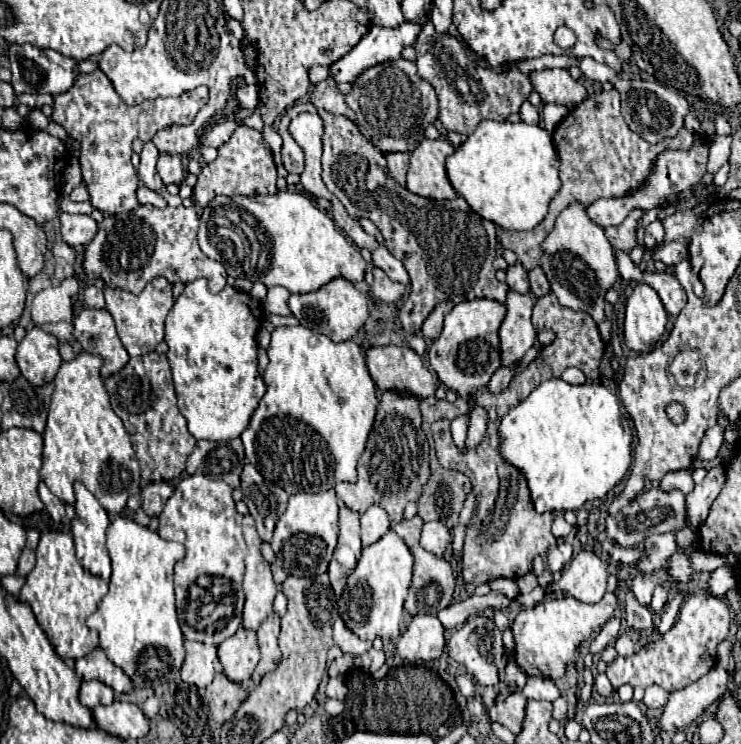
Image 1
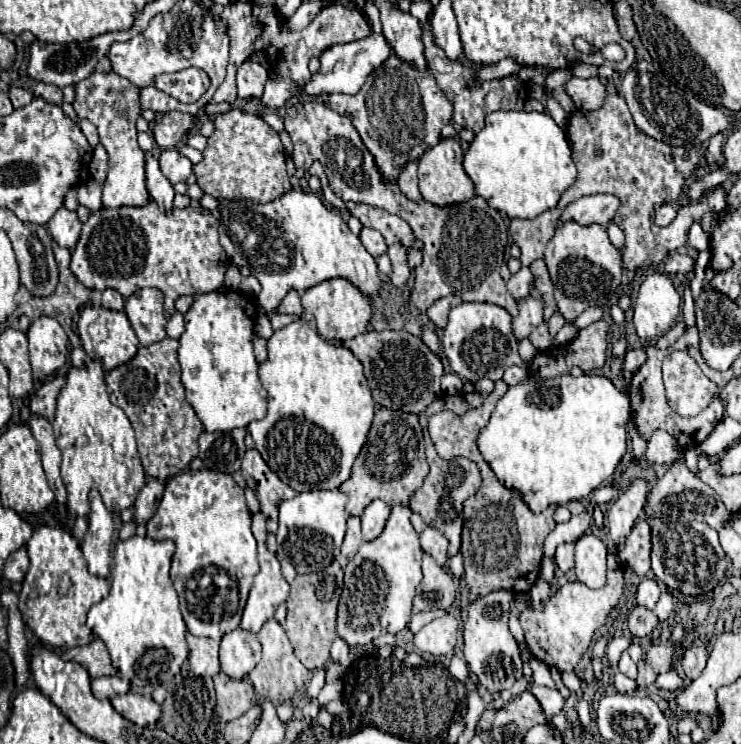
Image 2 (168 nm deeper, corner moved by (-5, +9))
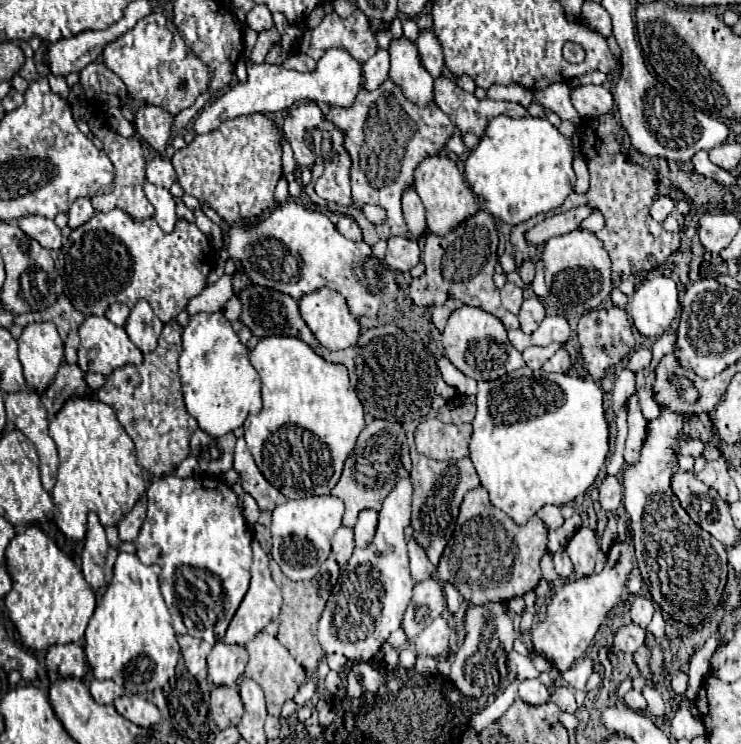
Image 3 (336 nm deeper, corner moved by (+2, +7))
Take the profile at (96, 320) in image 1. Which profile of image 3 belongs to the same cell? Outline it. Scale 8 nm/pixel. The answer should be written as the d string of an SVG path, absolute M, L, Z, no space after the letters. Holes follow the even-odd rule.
M90 315L82 321L80 329L80 345L78 345L78 365L82 371L94 371L94 373L102 373L102 375L110 375L114 369L124 367L128 363L140 365L142 363L142 353L140 349L130 341L130 337L126 335L124 327L116 327L114 323L110 323L106 317L96 317Z

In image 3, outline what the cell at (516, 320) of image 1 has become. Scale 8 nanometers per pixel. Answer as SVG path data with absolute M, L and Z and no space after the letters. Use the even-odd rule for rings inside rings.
M528 297L522 303L522 309L518 313L518 319L520 319L520 329L524 333L536 331L538 325L542 323L542 319L544 319L544 303L538 297Z

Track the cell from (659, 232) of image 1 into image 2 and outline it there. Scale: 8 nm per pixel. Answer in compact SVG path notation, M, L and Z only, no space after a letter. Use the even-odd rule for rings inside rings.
M665 203L665 205L661 205L659 209L657 209L657 213L655 213L655 223L657 225L669 225L673 219L675 219L675 215L677 215L677 209L673 207L673 205L669 205L669 203Z

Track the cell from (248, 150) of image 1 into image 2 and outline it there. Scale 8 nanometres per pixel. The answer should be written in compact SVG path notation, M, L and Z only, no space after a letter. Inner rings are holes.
M231 109L215 117L215 131L207 139L201 163L193 165L197 185L203 193L217 199L247 199L267 203L291 189L285 169L285 149L279 133L273 131L259 115Z

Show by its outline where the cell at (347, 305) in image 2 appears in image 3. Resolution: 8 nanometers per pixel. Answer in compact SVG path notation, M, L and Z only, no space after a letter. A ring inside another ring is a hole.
M328 287L316 289L308 295L304 295L300 301L300 315L306 321L306 325L310 327L310 331L316 335L316 339L330 351L338 351L338 349L346 349L356 345L358 337L360 337L360 323L358 317L354 317L346 305L346 299L338 293L332 291Z

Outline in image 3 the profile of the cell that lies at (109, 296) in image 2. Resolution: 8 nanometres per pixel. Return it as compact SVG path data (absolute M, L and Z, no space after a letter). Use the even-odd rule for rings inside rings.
M112 303L112 307L108 307L108 311L106 311L106 317L108 317L114 325L122 327L122 325L126 323L126 319L128 319L128 313L130 313L128 305L124 305L124 303Z

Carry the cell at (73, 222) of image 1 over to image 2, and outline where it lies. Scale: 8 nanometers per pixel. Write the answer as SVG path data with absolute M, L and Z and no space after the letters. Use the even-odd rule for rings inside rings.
M63 207L49 219L47 229L59 247L73 249L79 239L79 233L81 233L81 221L77 219L77 213L67 211Z

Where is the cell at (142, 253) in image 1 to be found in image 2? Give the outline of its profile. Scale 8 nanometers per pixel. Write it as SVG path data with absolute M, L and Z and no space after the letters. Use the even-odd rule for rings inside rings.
M149 201L143 207L119 207L119 209L101 209L93 213L83 225L81 237L71 251L71 271L87 289L115 289L123 297L131 297L141 287L155 287L163 293L163 313L169 319L175 313L175 301L183 295L209 293L223 285L225 271L229 267L229 257L225 255L219 243L219 221L209 213L197 213L195 209L173 209L171 215L161 213L155 201Z

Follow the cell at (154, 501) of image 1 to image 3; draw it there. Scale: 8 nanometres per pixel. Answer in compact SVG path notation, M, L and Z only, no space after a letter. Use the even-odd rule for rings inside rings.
M140 499L134 509L118 523L118 531L120 531L120 541L134 541L140 533L142 521L146 515L146 499Z

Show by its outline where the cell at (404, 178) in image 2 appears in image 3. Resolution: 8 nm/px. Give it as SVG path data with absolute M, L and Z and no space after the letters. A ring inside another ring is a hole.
M408 187L402 195L402 211L404 211L404 219L410 233L416 239L420 239L426 231L426 217L424 217L424 205L412 187Z

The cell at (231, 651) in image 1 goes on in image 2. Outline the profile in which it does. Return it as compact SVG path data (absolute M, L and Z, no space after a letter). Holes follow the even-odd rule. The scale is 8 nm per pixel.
M235 629L221 639L221 671L231 679L243 679L261 659L261 645L251 631Z

